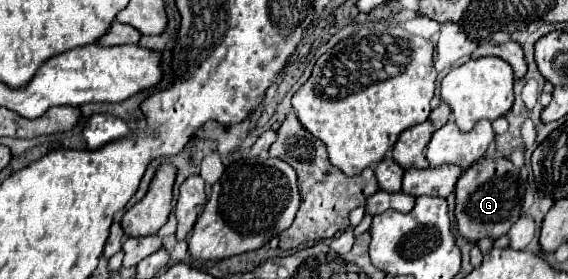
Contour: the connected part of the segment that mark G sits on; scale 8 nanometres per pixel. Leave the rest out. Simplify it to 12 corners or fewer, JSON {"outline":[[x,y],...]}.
{"outline":[[486,155],[460,175],[458,231],[498,239],[524,203],[520,169]]}

